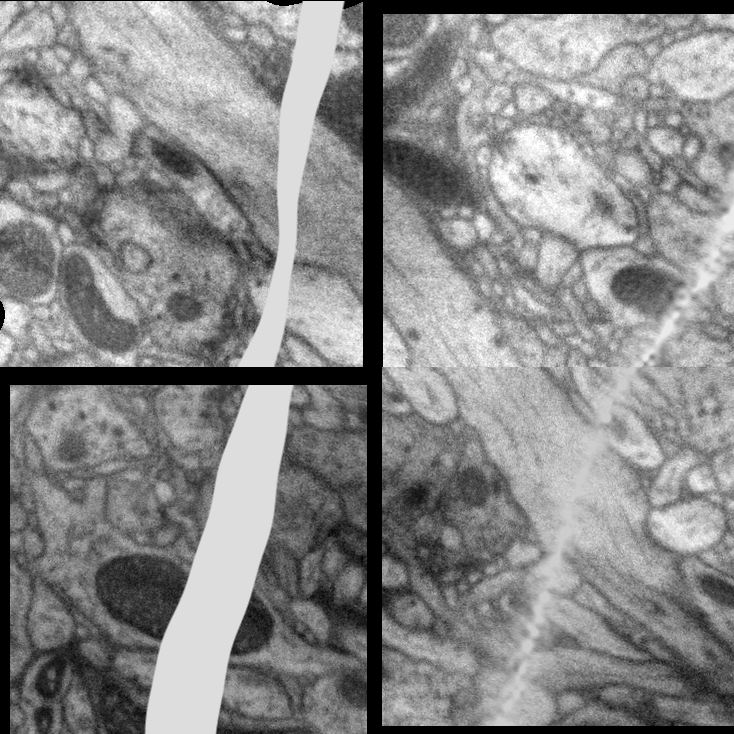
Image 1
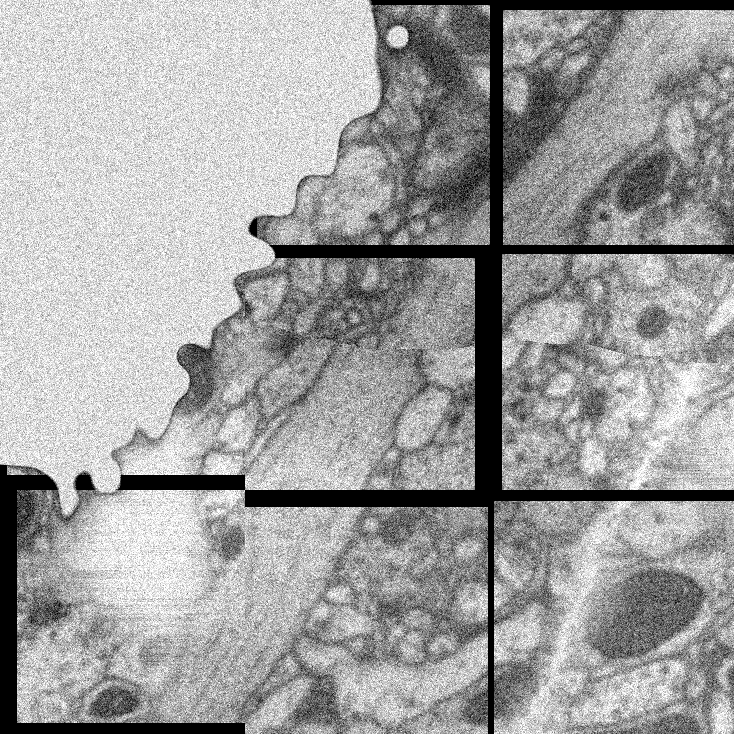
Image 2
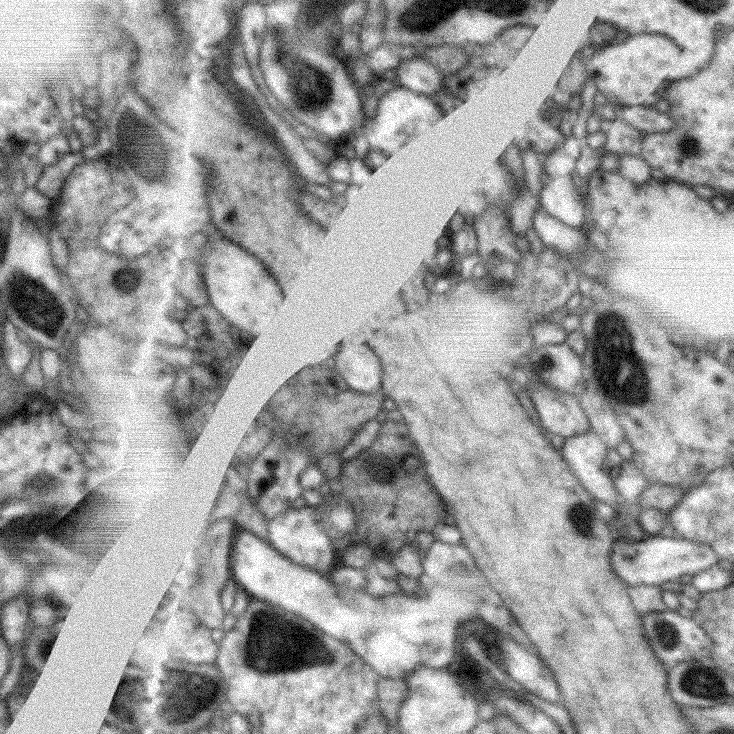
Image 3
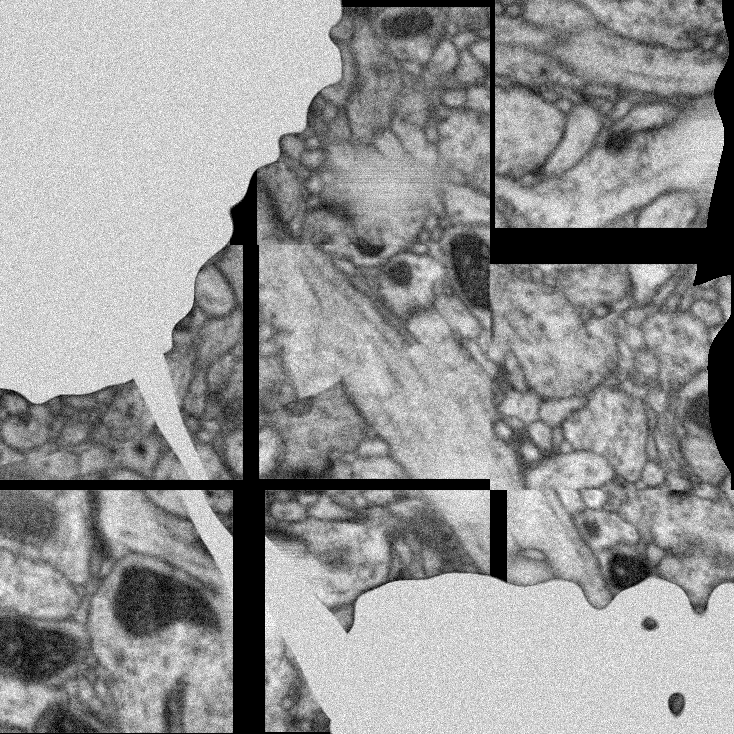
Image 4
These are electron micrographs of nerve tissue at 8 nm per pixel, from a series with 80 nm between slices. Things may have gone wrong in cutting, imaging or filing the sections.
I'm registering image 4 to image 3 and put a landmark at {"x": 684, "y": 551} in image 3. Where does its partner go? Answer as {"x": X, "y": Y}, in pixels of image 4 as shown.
{"x": 576, "y": 465}

